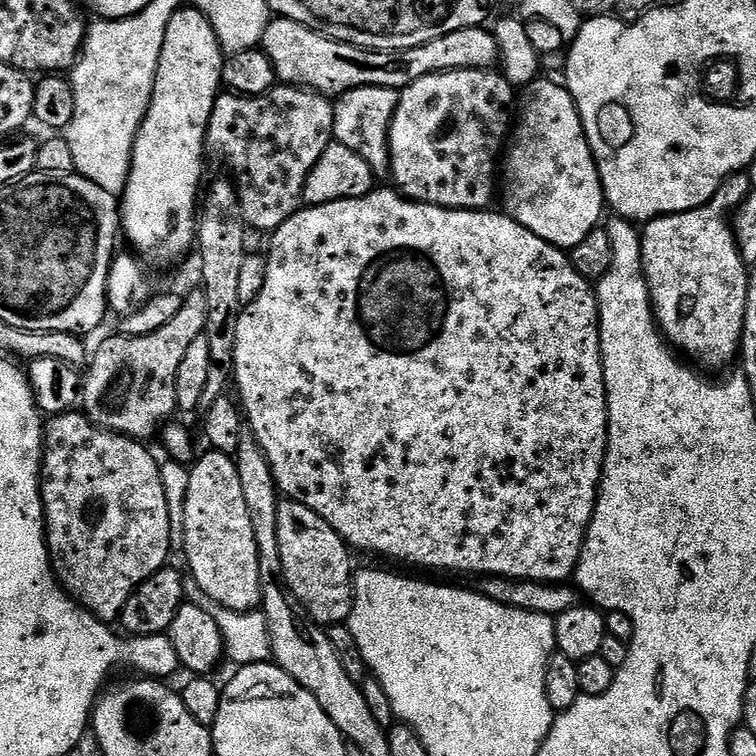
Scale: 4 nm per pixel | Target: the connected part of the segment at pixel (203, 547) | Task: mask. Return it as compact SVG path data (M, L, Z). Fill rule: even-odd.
M215 450L205 453L190 468L189 489L186 490L185 498L185 548L182 556L188 559L187 571L191 580L198 582L198 586L202 586L202 590L206 590L214 602L226 606L226 610L254 612L261 607L258 542L254 538L254 526L250 526L250 510L246 506L246 498L242 498L242 478L238 478L233 457Z

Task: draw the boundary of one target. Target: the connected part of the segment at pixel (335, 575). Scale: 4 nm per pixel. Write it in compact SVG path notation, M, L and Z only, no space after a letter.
M284 498L278 506L278 546L282 554L284 583L308 617L321 626L345 623L352 612L354 567L352 568L353 553L344 539L322 517L314 514L314 510L302 506L296 500Z

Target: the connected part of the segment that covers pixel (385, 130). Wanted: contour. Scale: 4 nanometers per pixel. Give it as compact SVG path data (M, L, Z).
M362 86L349 92L343 92L334 104L334 130L332 131L335 143L350 146L354 154L358 154L366 166L370 166L373 177L387 177L392 171L390 162L390 126L400 101L400 92L394 88L382 86Z

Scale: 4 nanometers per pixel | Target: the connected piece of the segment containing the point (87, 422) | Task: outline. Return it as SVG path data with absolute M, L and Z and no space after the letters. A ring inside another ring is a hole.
M73 410L64 412L61 416L51 417L47 421L44 434L44 462L42 479L40 481L40 497L44 503L44 530L48 541L48 557L52 560L52 571L60 581L65 592L76 601L80 607L92 612L98 619L105 622L119 621L126 602L130 602L130 594L150 578L158 569L169 563L173 555L170 546L170 513L167 510L166 493L163 489L158 460L147 452L141 441L133 440L130 436L122 436L119 432L109 432L107 428L99 428L83 411Z

